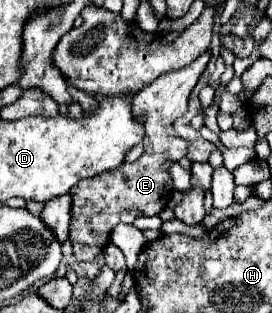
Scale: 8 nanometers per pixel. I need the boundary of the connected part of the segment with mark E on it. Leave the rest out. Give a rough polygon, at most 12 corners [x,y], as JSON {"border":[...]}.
{"border":[[211,54],[131,100],[145,152],[71,188],[69,240],[91,262],[111,230],[173,194],[173,130]]}

